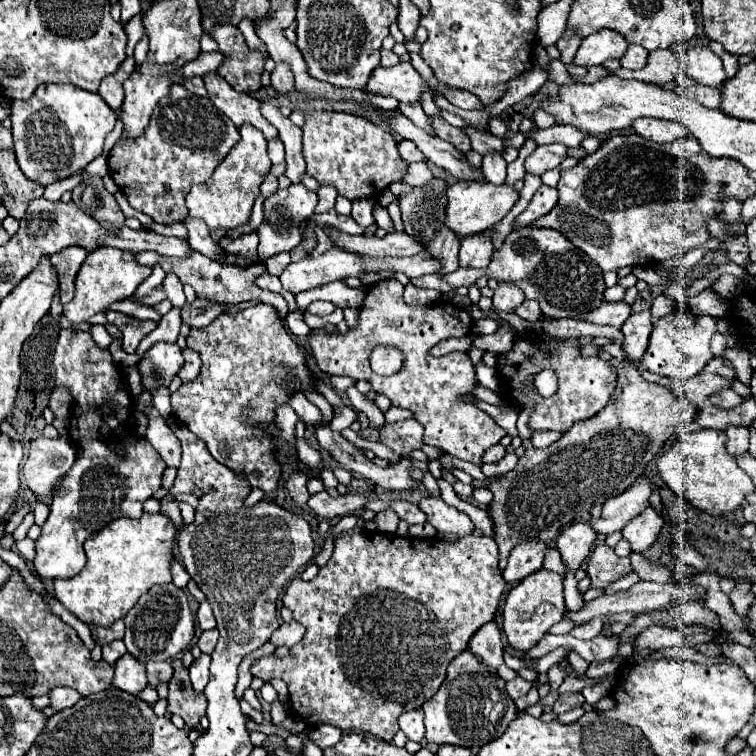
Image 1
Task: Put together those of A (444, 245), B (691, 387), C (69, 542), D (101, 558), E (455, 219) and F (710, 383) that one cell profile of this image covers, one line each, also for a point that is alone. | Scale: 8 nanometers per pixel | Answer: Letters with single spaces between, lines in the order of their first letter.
A
B F
C
D
E

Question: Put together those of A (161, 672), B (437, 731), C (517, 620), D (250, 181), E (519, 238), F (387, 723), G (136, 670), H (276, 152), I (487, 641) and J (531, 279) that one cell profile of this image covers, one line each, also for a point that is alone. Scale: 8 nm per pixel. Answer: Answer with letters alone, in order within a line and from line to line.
A
B
C
D
E J
F
G
H
I

